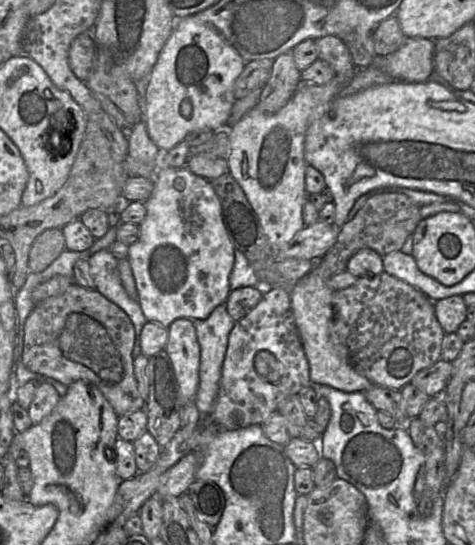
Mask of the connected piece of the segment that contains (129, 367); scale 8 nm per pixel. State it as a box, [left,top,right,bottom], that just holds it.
[22,283,146,417]

